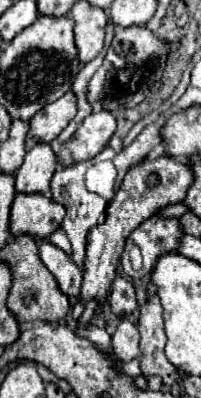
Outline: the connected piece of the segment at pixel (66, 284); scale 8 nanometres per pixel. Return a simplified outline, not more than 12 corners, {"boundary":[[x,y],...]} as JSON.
{"boundary":[[42,240],[40,258],[68,296],[80,296],[82,270]]}

